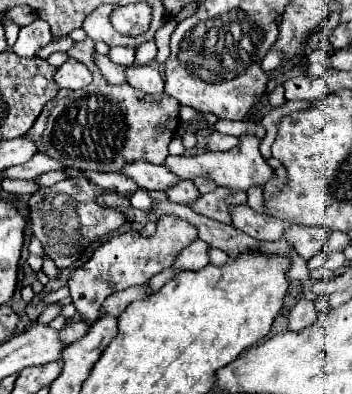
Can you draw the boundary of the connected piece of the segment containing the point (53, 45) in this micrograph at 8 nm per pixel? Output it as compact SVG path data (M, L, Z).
M64 36L64 38L60 38L58 42L50 42L50 44L44 46L42 50L38 50L36 56L40 56L40 58L48 58L48 56L54 54L54 52L68 52L72 46L74 46L74 40L68 38L68 36Z

